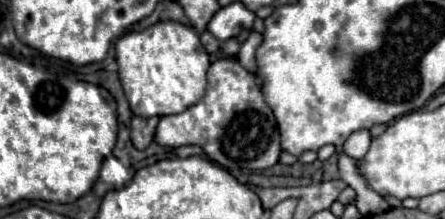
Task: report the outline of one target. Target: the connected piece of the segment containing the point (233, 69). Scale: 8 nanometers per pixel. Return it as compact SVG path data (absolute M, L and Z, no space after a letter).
M224 57L208 69L206 95L184 113L164 115L156 127L154 141L164 147L200 145L204 153L220 167L232 169L268 169L280 155L280 133L272 109L262 97L258 81L236 59Z

